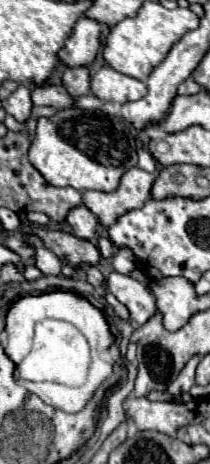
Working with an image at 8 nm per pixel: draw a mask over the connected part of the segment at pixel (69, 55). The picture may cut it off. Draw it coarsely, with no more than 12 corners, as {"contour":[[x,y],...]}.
{"contour":[[81,17],[57,53],[67,67],[89,67],[101,25]]}

